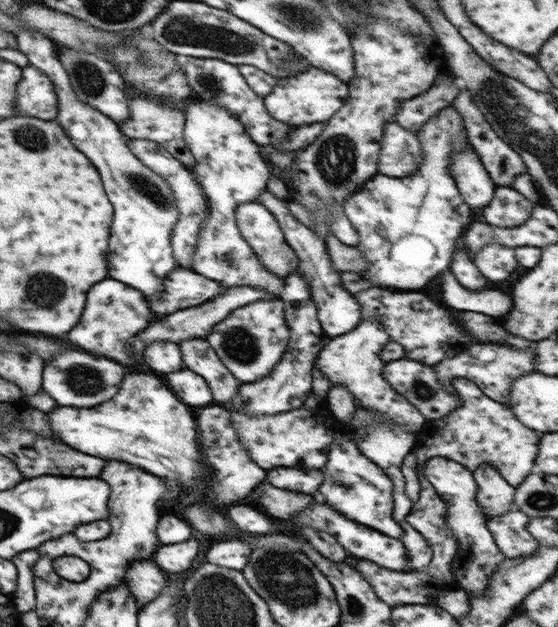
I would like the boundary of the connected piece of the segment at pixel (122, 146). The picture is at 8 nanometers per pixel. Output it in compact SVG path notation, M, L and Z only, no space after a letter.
M36 29L24 31L18 33L18 50L26 54L30 65L38 67L54 81L58 91L58 121L74 147L78 147L100 171L106 195L114 205L114 227L108 247L108 275L154 299L164 291L162 283L166 275L178 267L170 243L172 229L178 221L176 196L164 178L134 156L128 147L129 139L117 122L78 99L68 73L58 58L56 44Z

